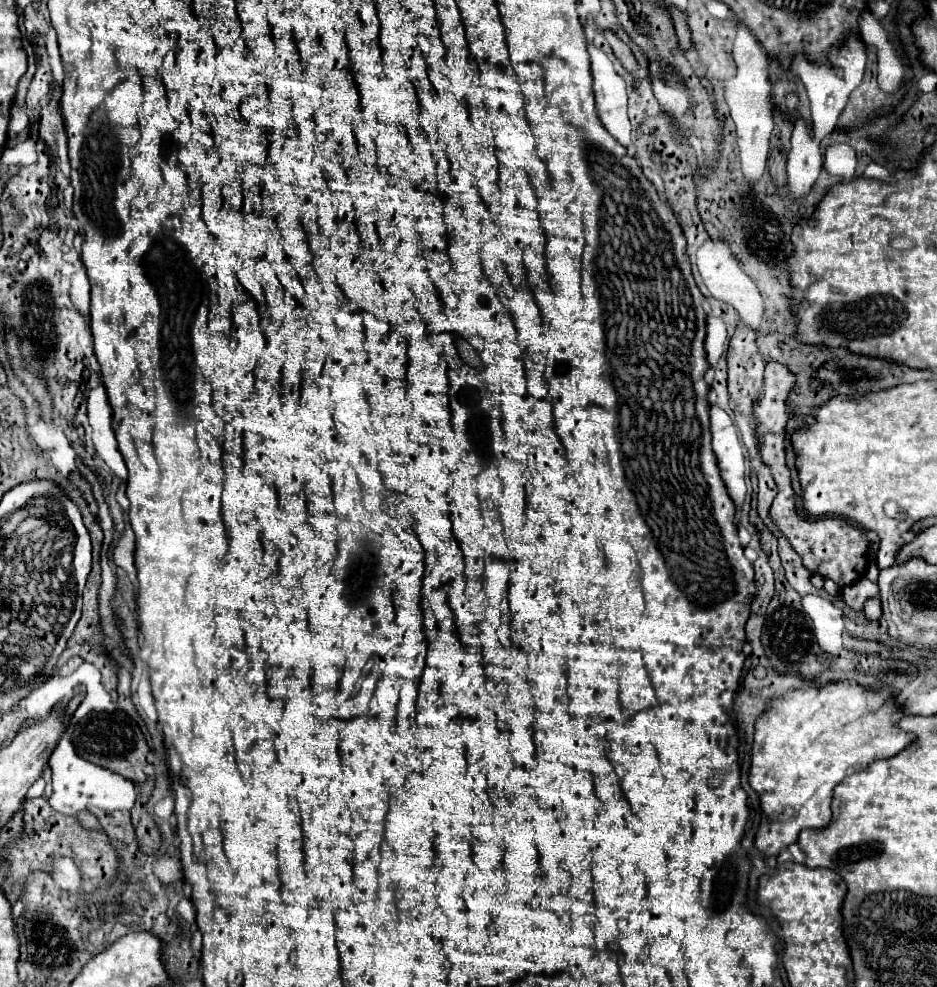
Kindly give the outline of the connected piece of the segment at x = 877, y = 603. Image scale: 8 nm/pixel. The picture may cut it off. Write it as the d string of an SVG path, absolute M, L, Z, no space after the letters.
M879 596L869 598L865 602L865 614L867 614L869 620L879 620L881 618L881 600L879 600Z

